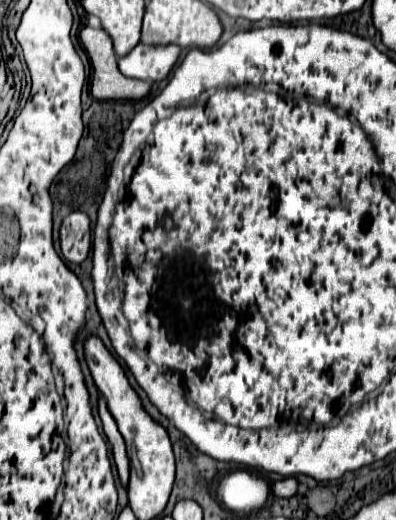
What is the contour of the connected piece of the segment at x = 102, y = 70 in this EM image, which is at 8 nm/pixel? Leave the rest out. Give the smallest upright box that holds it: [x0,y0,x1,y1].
[79,26,151,100]

